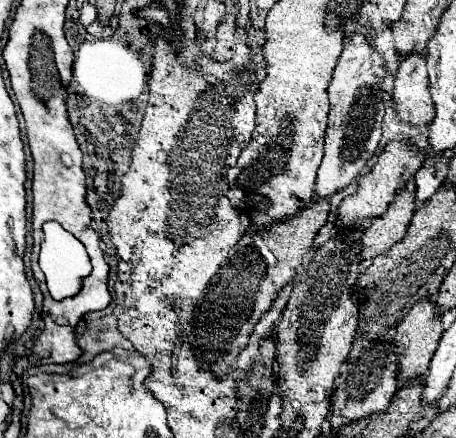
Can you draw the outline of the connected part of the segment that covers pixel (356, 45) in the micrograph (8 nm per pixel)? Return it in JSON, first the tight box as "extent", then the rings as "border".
{"extent":[314,31,384,197],"border":[[[358,31],[354,37],[344,41],[344,51],[338,59],[338,65],[334,69],[332,81],[328,85],[328,99],[330,99],[330,113],[328,113],[328,129],[326,129],[326,145],[324,145],[324,159],[318,169],[318,179],[316,179],[316,191],[314,197],[332,197],[334,193],[346,189],[354,177],[362,171],[366,161],[374,155],[378,141],[380,141],[380,127],[382,127],[382,117],[384,117],[384,105],[382,105],[382,89],[380,89],[380,77],[384,77],[384,61],[378,53],[372,53],[368,47],[364,33],[368,31]]]}

